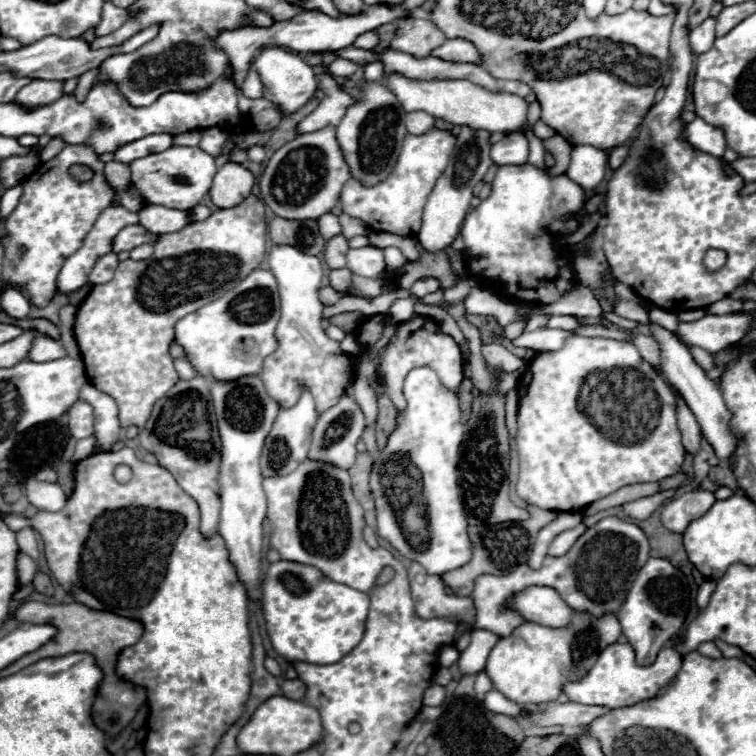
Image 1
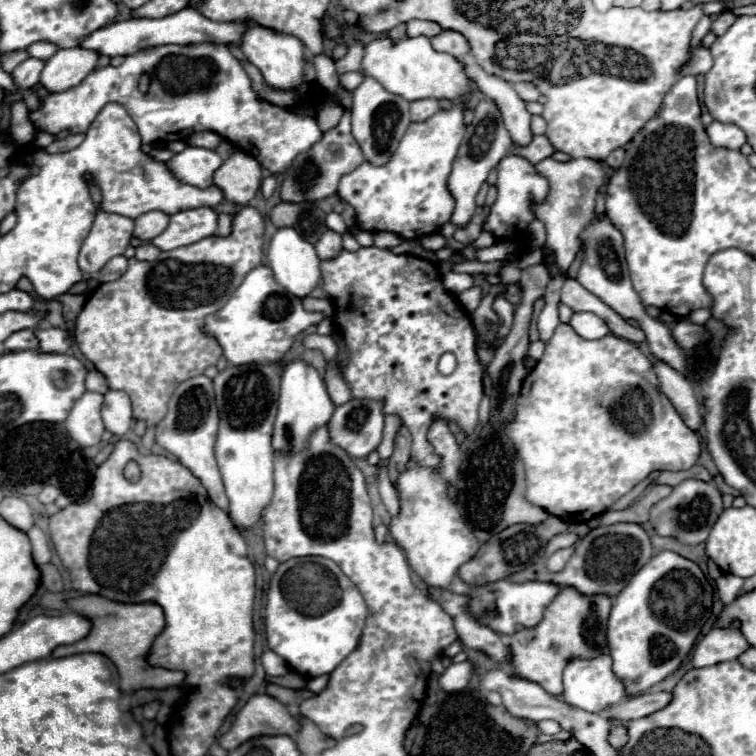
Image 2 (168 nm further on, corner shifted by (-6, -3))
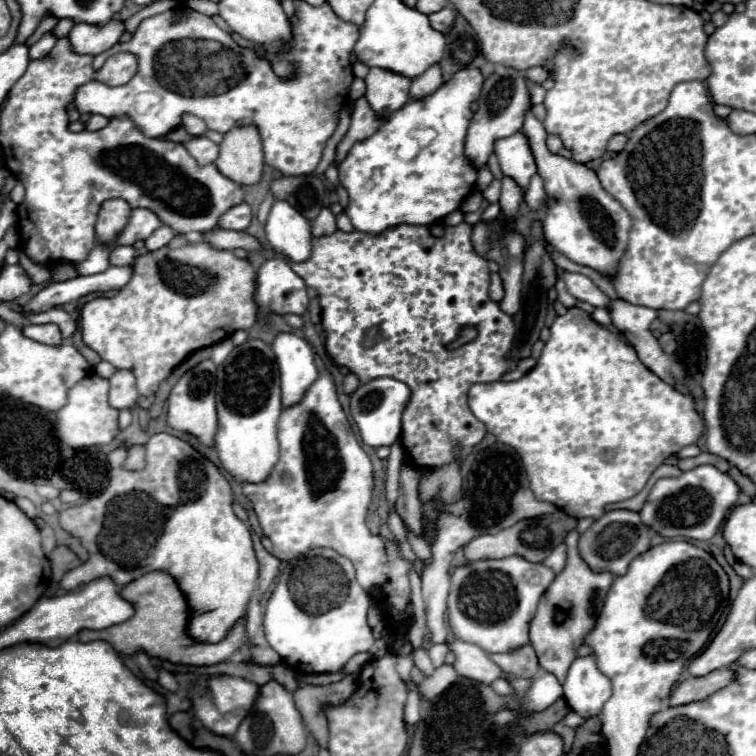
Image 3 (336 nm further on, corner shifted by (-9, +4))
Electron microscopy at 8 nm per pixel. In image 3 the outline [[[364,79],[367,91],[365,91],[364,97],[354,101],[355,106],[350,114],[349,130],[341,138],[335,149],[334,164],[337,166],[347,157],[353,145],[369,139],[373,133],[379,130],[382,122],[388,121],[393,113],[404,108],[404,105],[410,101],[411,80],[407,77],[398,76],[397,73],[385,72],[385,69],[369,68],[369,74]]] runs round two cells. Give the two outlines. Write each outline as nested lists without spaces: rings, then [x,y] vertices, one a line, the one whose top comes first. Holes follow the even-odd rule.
[[[369,68],[366,75],[364,98],[369,108],[382,122],[388,121],[393,113],[404,108],[410,101],[411,80],[385,69]]]
[[[363,96],[355,100],[354,104],[353,112],[350,114],[349,130],[335,149],[334,164],[337,166],[347,157],[353,145],[369,139],[382,124],[382,120],[375,116],[375,113],[369,108],[368,101]]]

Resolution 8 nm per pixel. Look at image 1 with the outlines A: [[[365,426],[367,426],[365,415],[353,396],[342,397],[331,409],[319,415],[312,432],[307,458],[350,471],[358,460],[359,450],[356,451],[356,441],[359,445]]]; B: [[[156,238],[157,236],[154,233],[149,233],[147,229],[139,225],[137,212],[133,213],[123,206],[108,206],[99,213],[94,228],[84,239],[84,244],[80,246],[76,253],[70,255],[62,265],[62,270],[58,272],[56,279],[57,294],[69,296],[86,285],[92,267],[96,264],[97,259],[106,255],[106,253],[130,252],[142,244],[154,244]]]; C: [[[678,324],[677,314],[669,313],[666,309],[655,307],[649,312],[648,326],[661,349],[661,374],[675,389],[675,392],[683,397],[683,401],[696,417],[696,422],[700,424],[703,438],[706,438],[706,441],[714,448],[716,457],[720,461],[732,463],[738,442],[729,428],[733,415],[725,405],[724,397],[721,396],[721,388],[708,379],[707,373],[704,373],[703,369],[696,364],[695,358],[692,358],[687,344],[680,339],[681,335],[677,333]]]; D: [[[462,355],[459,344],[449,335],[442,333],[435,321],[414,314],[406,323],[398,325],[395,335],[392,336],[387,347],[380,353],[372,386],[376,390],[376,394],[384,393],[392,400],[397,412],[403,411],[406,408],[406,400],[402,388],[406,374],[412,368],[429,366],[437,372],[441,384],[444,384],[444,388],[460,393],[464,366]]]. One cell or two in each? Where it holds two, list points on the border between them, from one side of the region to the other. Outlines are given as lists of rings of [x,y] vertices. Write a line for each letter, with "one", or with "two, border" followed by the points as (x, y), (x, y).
A: one
B: two, border (138, 224), (124, 226), (111, 239), (111, 251)
C: two, border (649, 322), (651, 321), (666, 328), (679, 339)
D: one

